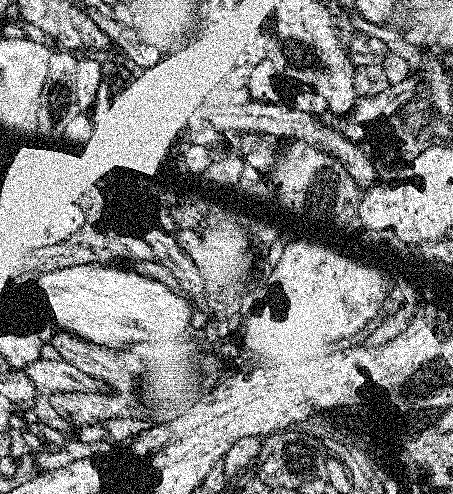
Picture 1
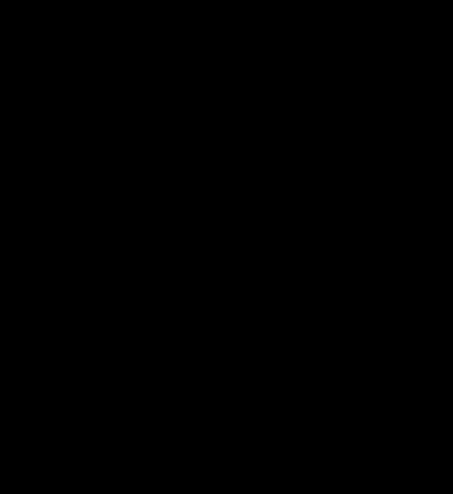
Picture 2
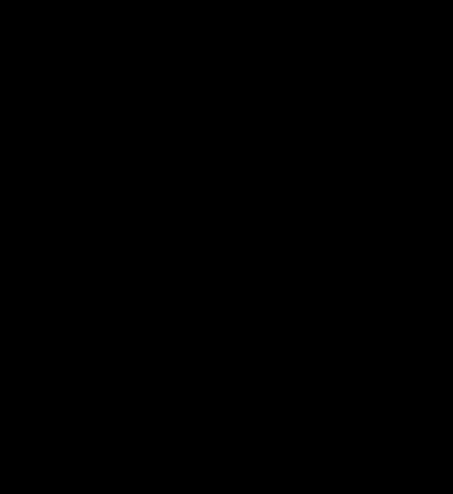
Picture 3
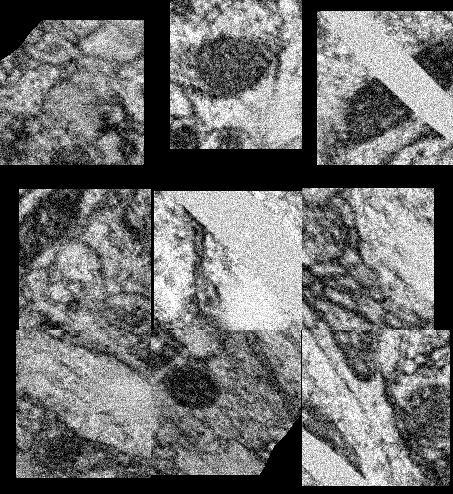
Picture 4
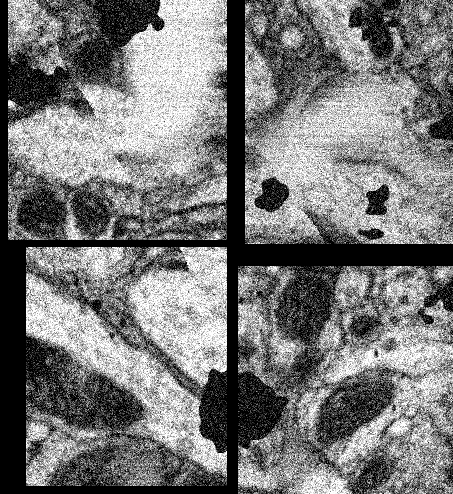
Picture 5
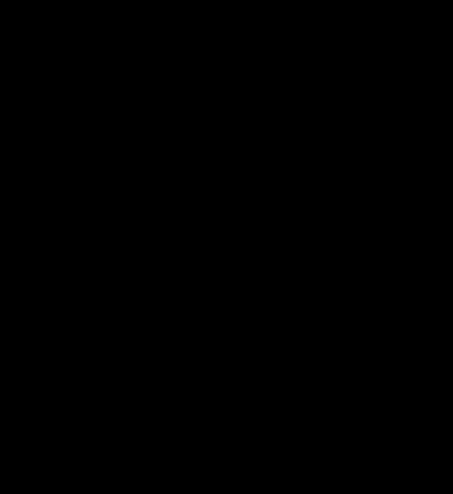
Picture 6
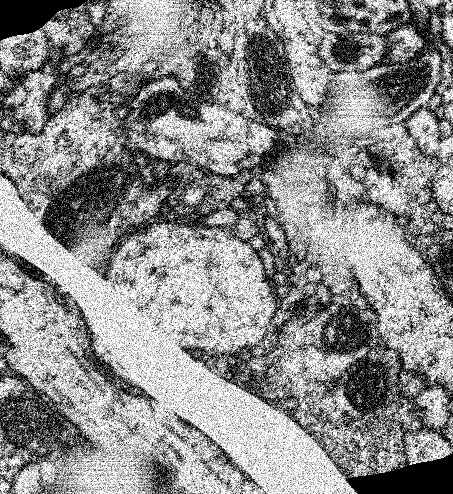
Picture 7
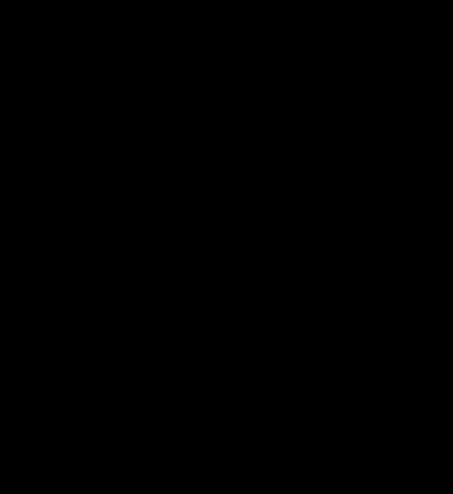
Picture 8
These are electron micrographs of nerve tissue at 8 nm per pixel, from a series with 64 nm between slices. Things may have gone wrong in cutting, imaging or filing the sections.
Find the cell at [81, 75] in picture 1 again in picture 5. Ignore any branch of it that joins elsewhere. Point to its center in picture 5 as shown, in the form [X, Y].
[351, 285]

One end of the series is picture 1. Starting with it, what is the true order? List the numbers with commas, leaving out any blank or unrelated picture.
1, 5, 7, 4

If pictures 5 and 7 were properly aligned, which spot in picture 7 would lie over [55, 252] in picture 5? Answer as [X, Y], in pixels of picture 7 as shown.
[325, 406]

